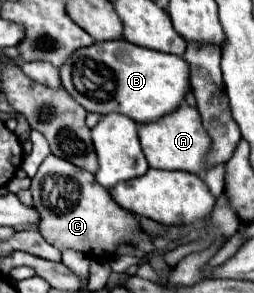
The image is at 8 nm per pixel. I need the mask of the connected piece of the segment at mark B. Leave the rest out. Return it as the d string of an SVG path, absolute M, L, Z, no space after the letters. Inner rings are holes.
M124 39L102 41L82 47L60 69L64 89L86 109L98 115L122 113L136 123L152 123L176 111L190 91L188 63L178 55L168 55L136 47Z

